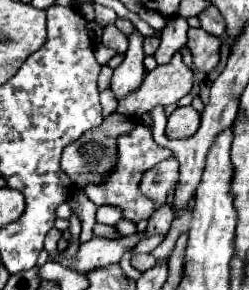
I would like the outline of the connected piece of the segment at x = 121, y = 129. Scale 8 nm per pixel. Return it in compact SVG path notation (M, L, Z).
M111 114L109 118L103 120L101 126L89 130L87 134L83 134L83 138L79 138L79 142L73 142L71 146L67 146L67 150L63 150L63 158L61 158L63 172L69 174L69 178L77 188L87 186L87 182L99 182L111 172L111 166L115 166L115 138L119 134L127 134L131 126L133 126L131 118L121 114Z

